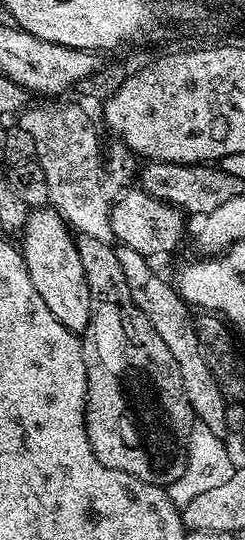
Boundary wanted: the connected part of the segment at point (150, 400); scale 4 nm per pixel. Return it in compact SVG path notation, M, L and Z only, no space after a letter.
M82 234L76 238L75 244L91 298L89 325L81 335L87 370L87 404L83 416L89 445L93 445L93 453L101 465L166 488L167 484L177 481L181 473L185 473L187 442L193 422L189 397L185 397L185 385L181 385L181 369L177 369L177 361L173 361L173 353L169 353L157 329L149 325L149 317L145 317L145 313L137 309L133 297L129 297L129 285L125 281L121 261L117 261L116 248Z

